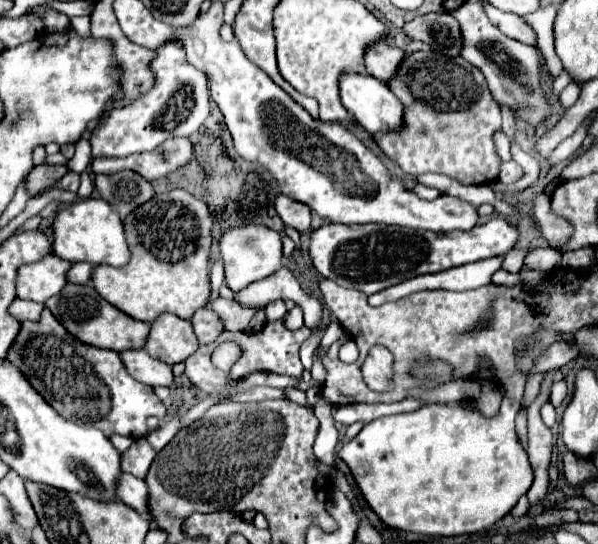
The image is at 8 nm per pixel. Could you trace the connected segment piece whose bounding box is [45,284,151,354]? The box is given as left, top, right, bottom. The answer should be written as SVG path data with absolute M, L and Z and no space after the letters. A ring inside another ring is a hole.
M67 284L61 294L49 298L45 306L51 310L51 314L83 344L95 346L95 348L105 348L113 352L125 352L125 350L139 350L145 346L145 338L149 334L149 324L139 322L125 312L117 310L111 306L105 298L97 294L97 290L91 284L77 286L77 284Z

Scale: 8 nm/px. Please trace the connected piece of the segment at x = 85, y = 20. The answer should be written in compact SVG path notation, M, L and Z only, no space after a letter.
M79 16L71 18L71 25L77 34L82 37L90 35L90 16Z

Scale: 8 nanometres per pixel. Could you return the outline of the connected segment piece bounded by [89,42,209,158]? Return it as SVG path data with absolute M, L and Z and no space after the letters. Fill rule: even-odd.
M169 42L163 44L155 50L155 58L149 62L149 68L155 76L155 84L151 90L147 90L145 94L141 94L137 100L131 100L129 104L121 106L121 108L113 108L109 112L109 116L105 120L101 120L97 124L97 128L93 130L89 142L91 142L91 150L93 150L93 158L101 158L101 156L129 156L135 152L145 152L145 150L155 150L161 142L169 140L169 138L187 138L193 132L199 130L199 126L205 122L205 118L209 116L209 86L207 86L207 78L201 70L197 70L195 66L191 66L185 58L185 48L177 42Z

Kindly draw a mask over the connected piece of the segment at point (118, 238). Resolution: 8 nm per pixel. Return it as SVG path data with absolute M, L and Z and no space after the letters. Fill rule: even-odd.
M103 198L77 200L63 208L55 218L53 232L53 252L69 262L89 262L93 266L125 266L131 258L129 246L125 240L125 230L119 214Z

